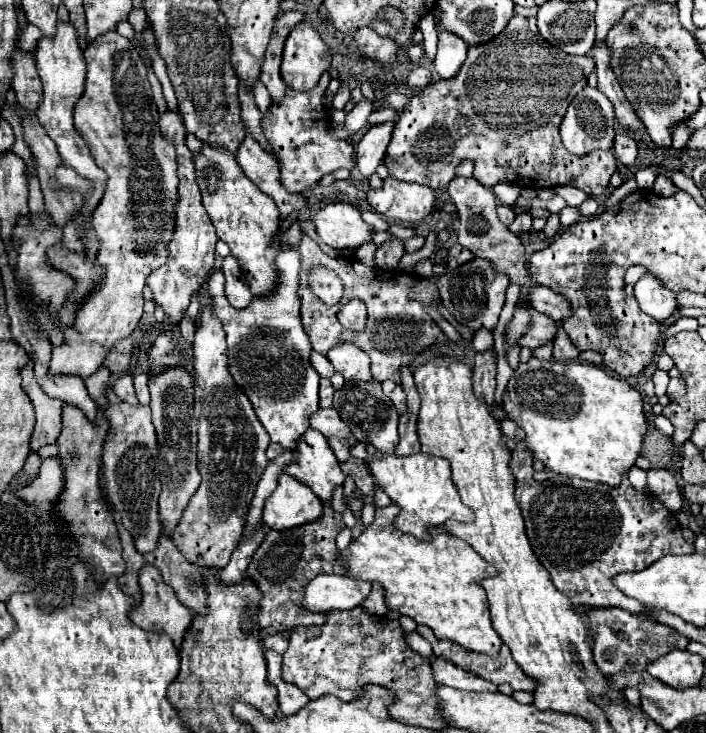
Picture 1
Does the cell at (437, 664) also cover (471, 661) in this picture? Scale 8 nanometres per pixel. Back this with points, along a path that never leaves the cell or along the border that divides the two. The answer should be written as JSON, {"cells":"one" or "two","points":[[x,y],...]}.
{"cells":"two","points":[[432,658],[441,657],[447,659],[450,663],[456,664],[466,671],[471,671],[474,675],[479,675],[482,679],[491,681],[497,686]]}

